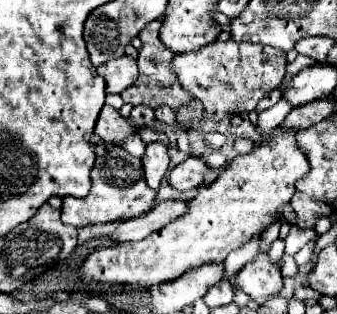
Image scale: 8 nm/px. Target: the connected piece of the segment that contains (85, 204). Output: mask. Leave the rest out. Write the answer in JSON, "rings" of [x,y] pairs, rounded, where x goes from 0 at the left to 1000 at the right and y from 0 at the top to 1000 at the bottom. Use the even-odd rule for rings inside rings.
{"rings":[[[359,478],[359,503],[294,497],[282,510],[282,529],[270,541],[264,618],[252,631],[193,624],[187,656],[181,656],[181,701],[223,726],[318,713],[318,707],[347,707],[347,701],[389,701],[389,694],[436,682],[460,656],[454,650],[460,631],[466,631],[466,611],[454,611],[424,567],[418,503],[401,503],[377,490],[371,478]]]}

